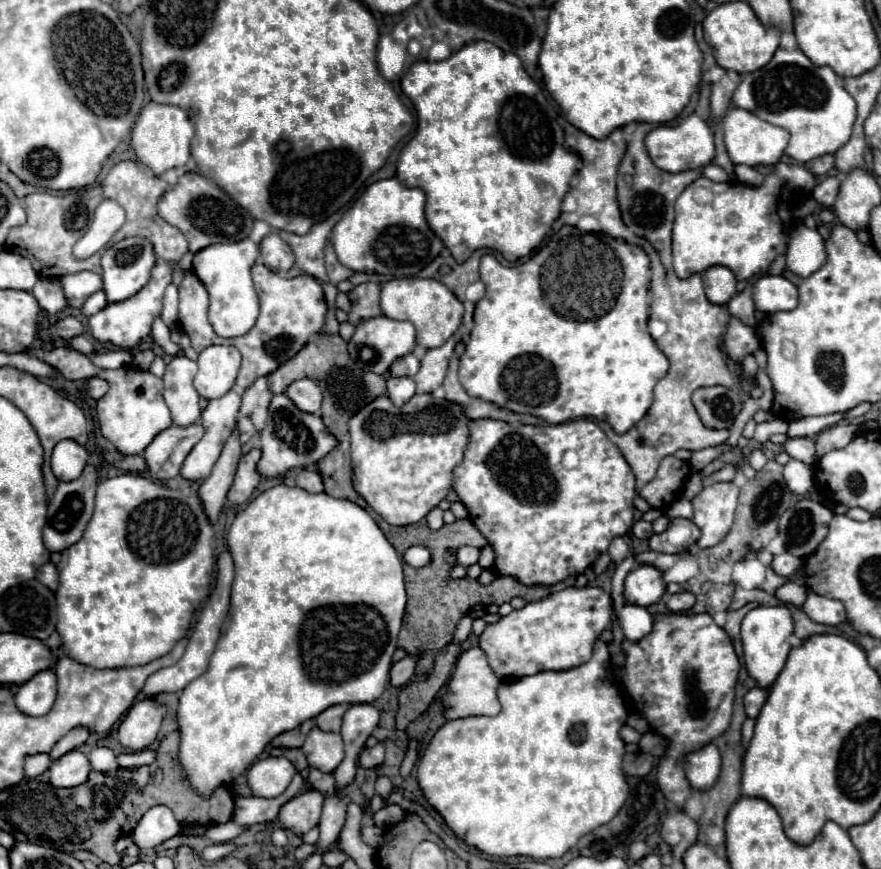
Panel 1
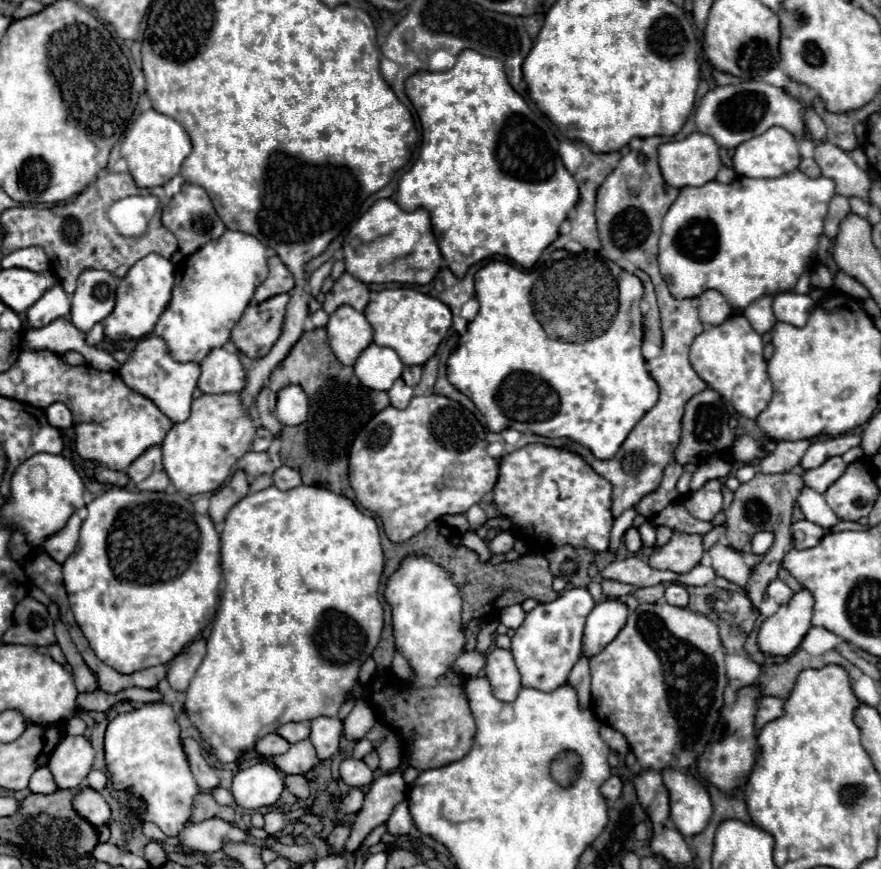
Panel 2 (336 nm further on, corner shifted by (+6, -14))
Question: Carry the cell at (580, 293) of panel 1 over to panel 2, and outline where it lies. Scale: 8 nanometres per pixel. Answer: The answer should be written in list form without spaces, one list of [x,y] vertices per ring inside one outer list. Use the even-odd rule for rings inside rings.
[[[584,253],[556,261],[540,277],[536,271],[522,271],[507,261],[491,259],[474,275],[474,281],[480,311],[448,357],[448,381],[476,405],[486,417],[488,429],[494,433],[512,427],[516,431],[532,431],[550,439],[568,437],[592,449],[598,459],[616,455],[636,423],[658,401],[658,383],[646,371],[642,357],[642,281],[624,269],[612,271],[600,257],[590,259],[588,265],[584,265]],[[554,313],[574,313],[574,317],[584,317],[582,325],[586,337],[578,335],[576,341],[550,337],[534,315],[554,317]]]

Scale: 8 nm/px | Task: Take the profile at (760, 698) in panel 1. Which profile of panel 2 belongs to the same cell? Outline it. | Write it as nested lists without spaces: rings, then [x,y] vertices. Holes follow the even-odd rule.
[[[762,697],[756,705],[756,731],[760,731],[768,721],[774,721],[782,715],[782,699]]]

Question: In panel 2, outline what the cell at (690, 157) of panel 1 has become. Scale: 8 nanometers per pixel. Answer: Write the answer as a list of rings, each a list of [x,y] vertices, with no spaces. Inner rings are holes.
[[[694,131],[692,135],[688,135],[682,141],[670,141],[670,143],[662,143],[658,147],[658,163],[662,169],[662,175],[666,179],[668,185],[672,187],[688,187],[688,185],[706,185],[708,181],[712,181],[722,165],[720,155],[718,155],[718,145],[710,135],[698,133]]]

